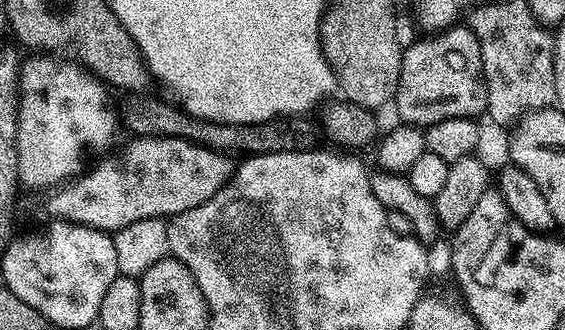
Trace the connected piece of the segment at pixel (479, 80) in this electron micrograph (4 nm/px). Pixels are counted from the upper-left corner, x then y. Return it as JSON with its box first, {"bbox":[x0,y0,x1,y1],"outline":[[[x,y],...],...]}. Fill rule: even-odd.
{"bbox":[395,24,489,124],"outline":[[[454,24],[430,33],[404,47],[395,99],[397,114],[405,124],[432,124],[452,118],[476,119],[489,109],[485,75],[481,73],[479,40],[468,25]]]}

